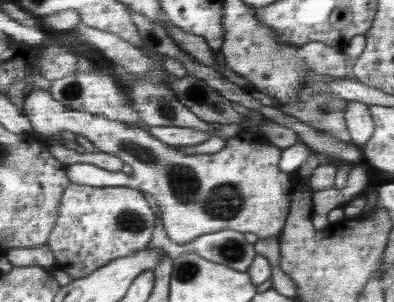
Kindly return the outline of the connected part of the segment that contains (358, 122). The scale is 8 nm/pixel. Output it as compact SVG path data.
M358 101L347 102L344 119L353 145L362 146L370 140L374 131L374 122L369 106Z

